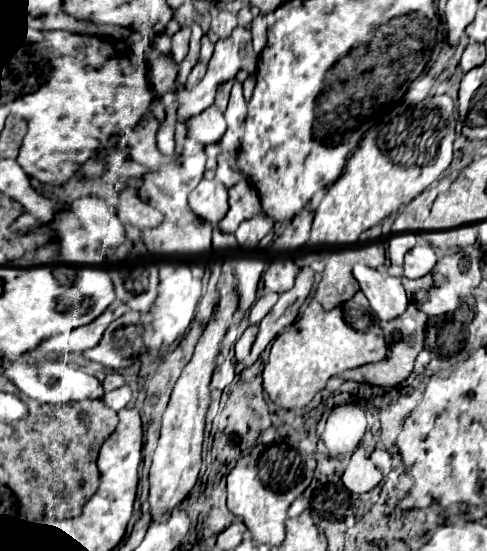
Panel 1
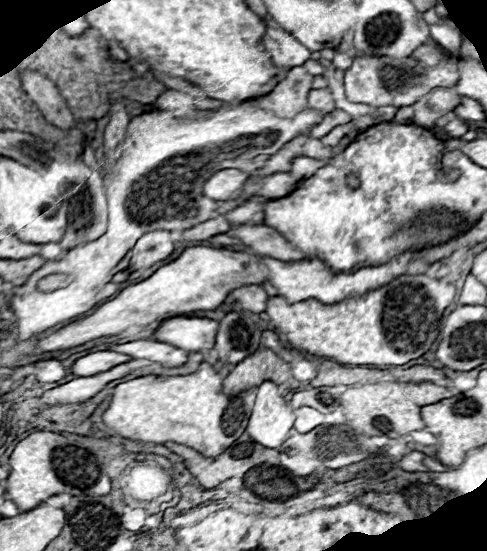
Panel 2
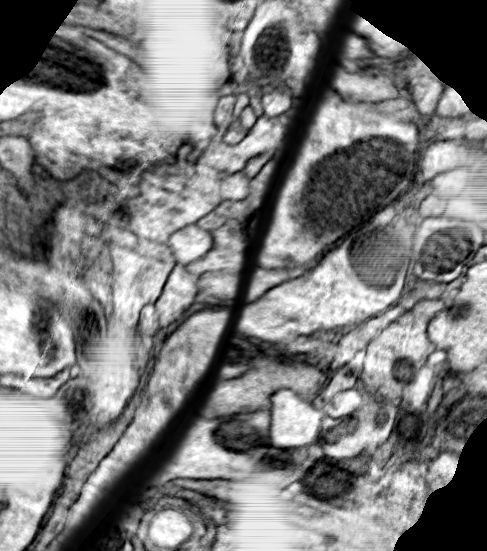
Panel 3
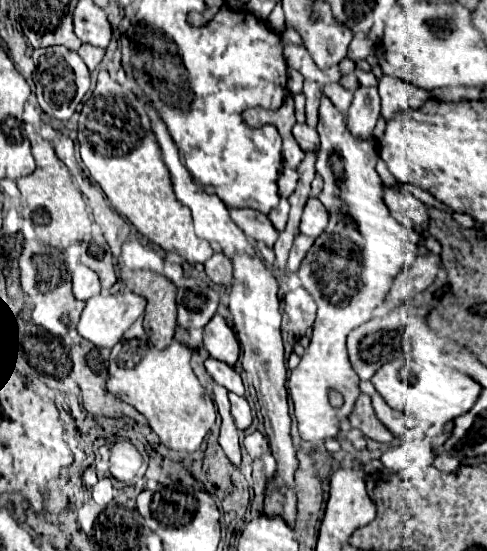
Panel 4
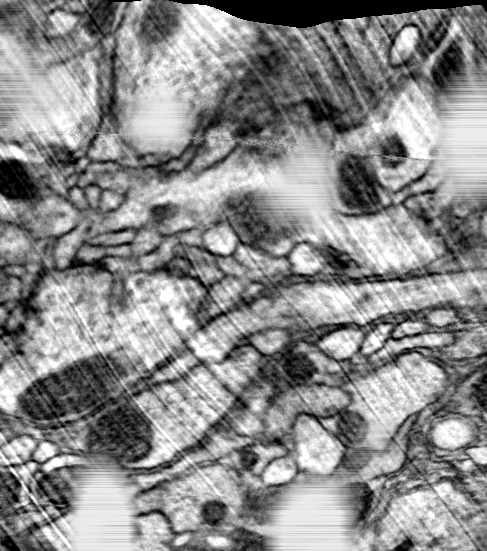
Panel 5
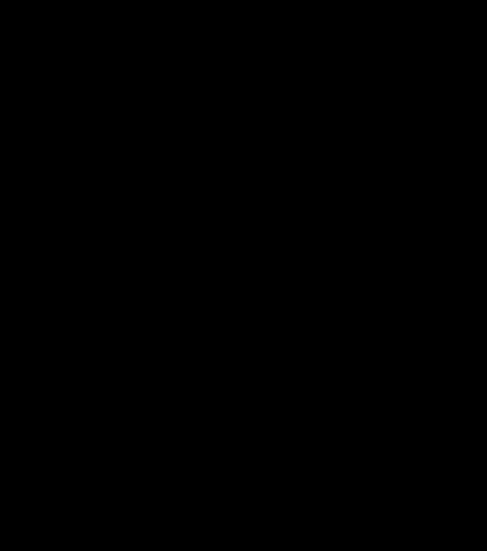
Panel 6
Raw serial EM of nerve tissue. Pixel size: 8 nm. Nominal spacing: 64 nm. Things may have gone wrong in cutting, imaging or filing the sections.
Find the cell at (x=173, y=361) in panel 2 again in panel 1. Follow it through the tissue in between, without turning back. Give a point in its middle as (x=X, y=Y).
(x=260, y=309)

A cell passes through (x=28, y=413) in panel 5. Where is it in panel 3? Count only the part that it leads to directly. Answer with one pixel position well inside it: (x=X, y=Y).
(x=312, y=156)

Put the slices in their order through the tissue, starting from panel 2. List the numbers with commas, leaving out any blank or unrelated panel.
2, 4, 5, 3, 1

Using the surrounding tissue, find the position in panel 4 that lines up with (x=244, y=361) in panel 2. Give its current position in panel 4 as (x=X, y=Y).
(x=175, y=311)

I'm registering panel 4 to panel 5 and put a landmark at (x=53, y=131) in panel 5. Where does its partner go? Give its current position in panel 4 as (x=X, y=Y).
(x=407, y=39)

